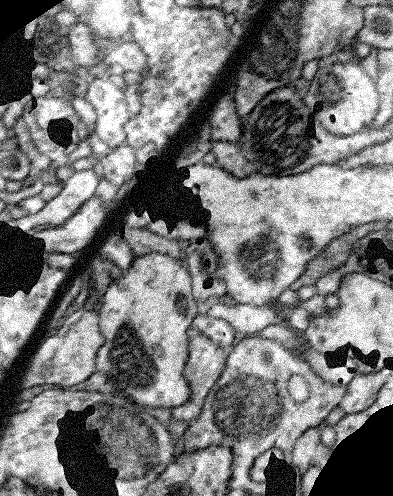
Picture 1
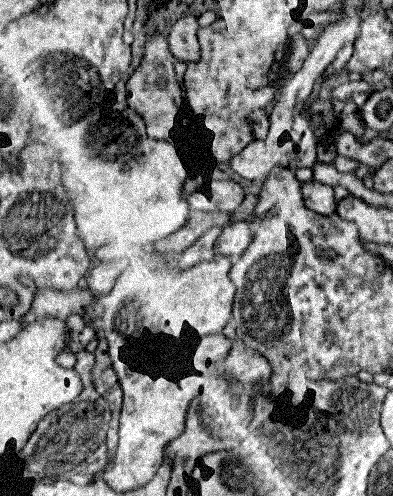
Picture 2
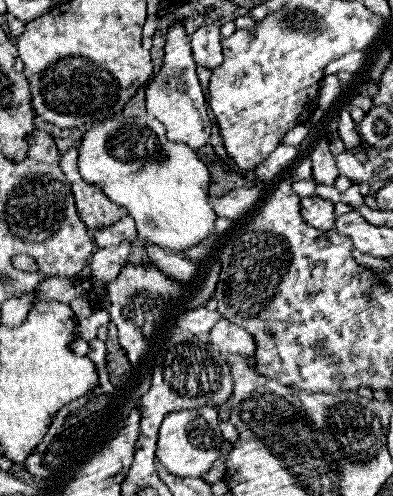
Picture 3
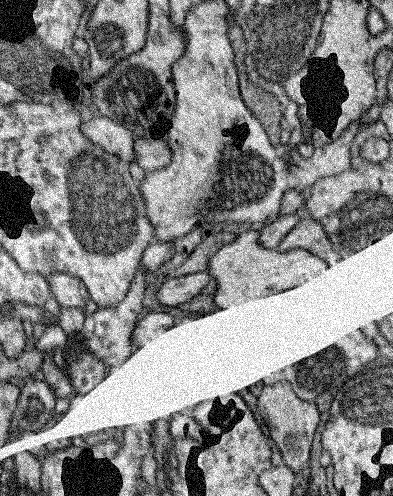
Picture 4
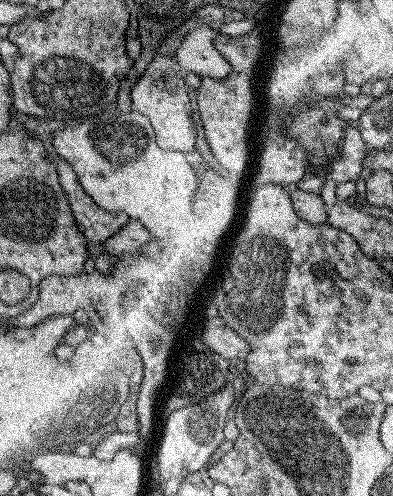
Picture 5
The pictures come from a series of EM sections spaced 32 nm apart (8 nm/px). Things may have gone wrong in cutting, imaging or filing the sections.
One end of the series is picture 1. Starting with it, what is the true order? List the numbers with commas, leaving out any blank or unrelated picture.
1, 3, 2, 4, 5

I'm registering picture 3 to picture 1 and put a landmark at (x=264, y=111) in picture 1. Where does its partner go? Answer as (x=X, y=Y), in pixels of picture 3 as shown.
(x=222, y=373)

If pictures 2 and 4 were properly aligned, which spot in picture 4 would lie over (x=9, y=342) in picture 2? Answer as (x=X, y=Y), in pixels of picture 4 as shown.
(x=361, y=111)

